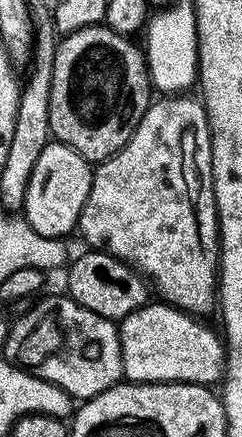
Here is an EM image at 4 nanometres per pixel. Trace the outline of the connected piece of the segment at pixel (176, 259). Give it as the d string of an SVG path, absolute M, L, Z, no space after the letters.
M160 96L160 99L141 116L140 122L135 123L130 140L117 154L111 154L106 161L99 163L92 171L92 187L90 196L80 213L78 234L88 241L87 245L93 250L103 250L105 254L113 254L115 258L121 258L126 265L140 271L145 279L154 287L161 299L169 306L184 311L193 316L204 316L208 309L215 307L218 302L218 263L220 261L220 235L212 232L200 239L200 222L196 219L196 205L200 202L200 170L196 167L196 150L200 154L207 155L212 149L212 139L208 129L208 114L204 110L204 103L199 97L184 98L188 96Z

